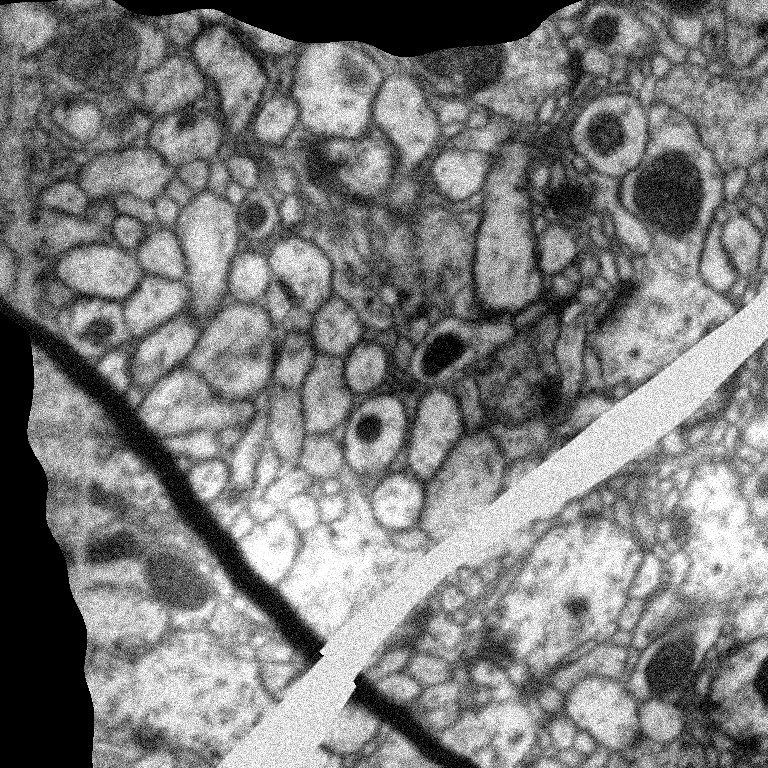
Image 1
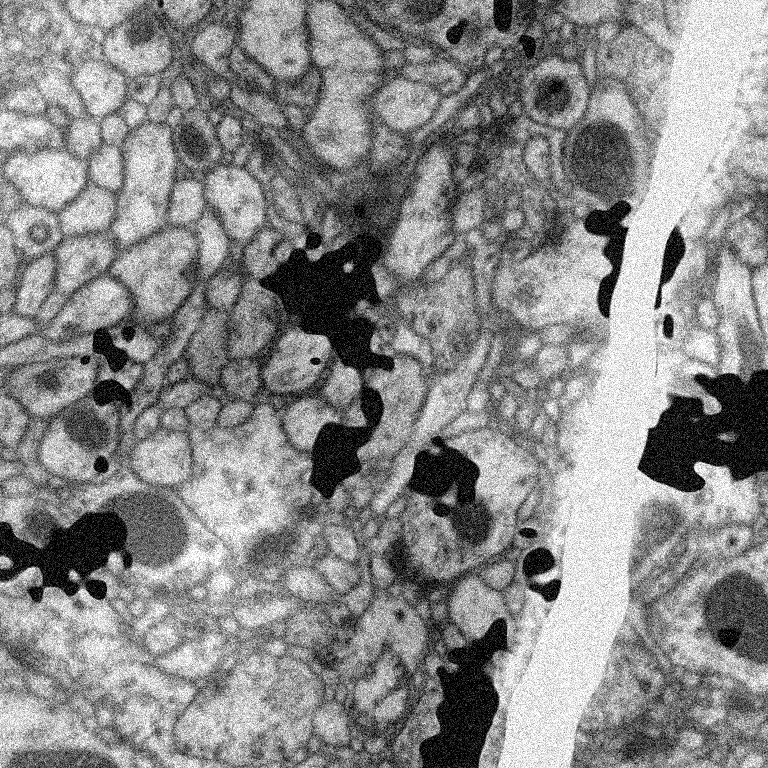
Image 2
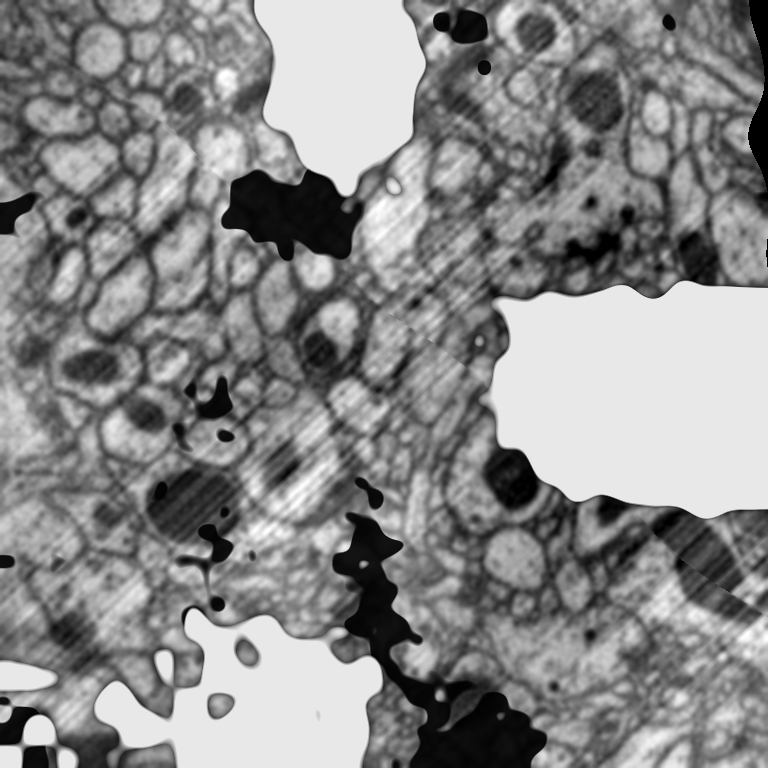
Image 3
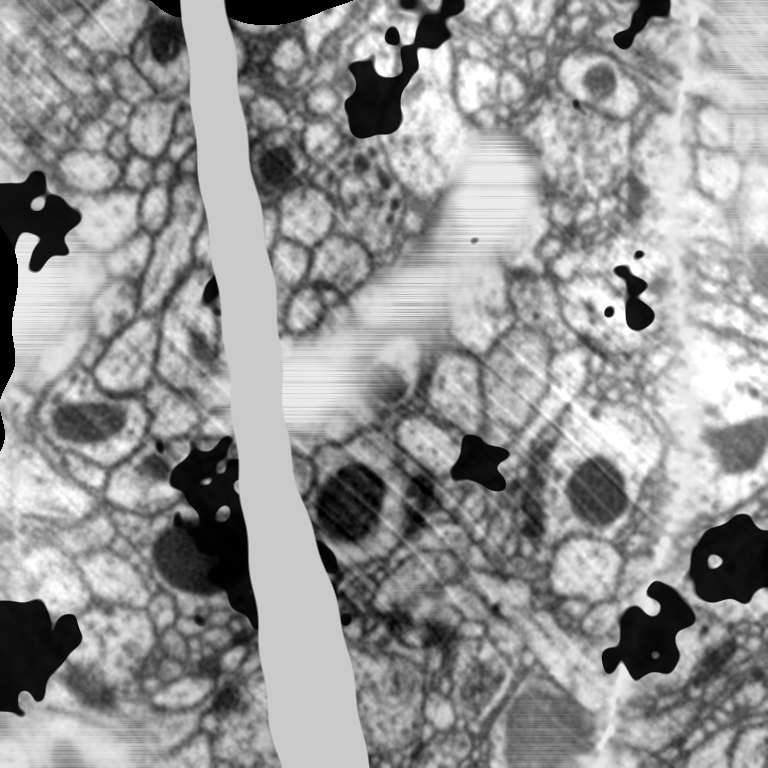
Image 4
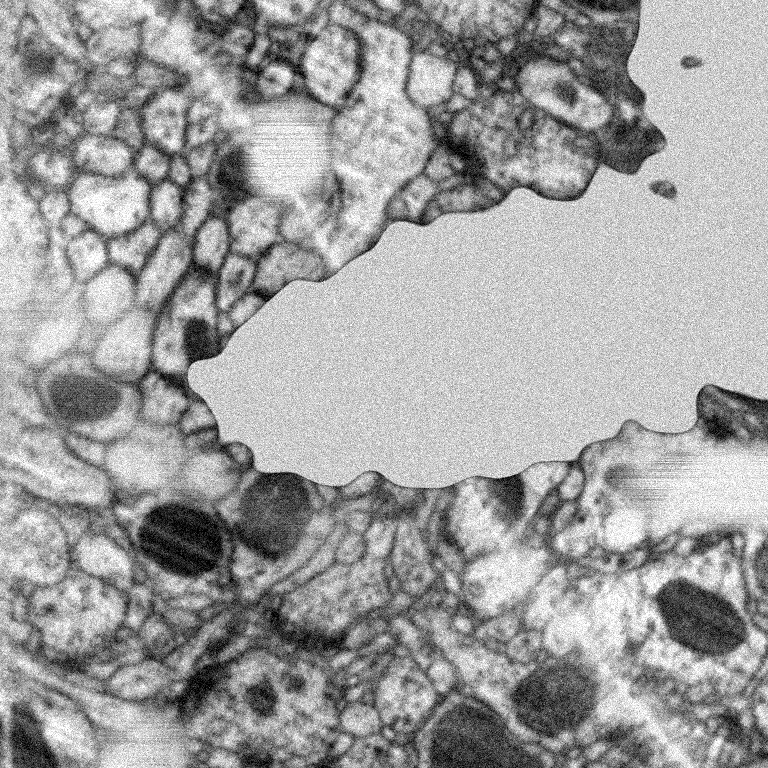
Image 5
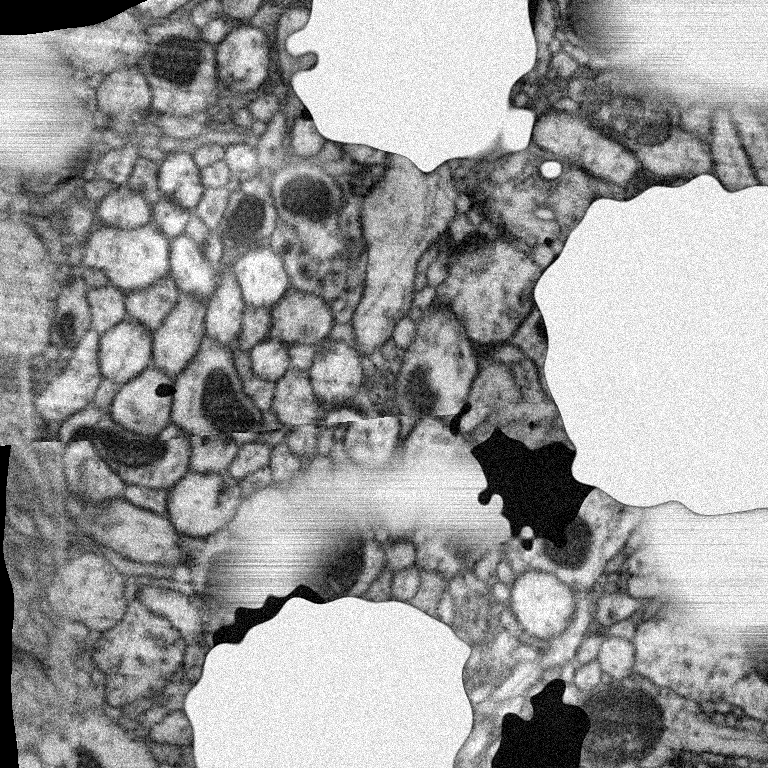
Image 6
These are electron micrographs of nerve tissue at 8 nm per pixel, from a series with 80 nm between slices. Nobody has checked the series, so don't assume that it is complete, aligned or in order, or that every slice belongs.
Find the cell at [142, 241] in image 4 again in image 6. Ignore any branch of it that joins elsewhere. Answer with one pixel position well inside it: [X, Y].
[152, 306]

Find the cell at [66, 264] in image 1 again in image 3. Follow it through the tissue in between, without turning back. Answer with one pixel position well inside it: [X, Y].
[83, 165]

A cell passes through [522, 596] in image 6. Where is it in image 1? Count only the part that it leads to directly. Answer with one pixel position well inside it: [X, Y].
[598, 705]

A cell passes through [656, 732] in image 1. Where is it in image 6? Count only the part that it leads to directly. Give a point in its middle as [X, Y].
[617, 657]

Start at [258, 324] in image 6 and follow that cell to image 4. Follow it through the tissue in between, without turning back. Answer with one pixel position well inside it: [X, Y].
[290, 262]

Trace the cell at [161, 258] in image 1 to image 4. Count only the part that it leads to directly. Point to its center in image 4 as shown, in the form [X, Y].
[157, 204]

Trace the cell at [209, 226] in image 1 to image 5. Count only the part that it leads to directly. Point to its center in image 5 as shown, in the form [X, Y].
[174, 257]

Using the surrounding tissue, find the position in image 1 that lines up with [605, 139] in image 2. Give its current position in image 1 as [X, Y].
[674, 183]

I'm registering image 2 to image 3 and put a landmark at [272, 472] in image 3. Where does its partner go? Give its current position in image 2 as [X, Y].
[214, 496]

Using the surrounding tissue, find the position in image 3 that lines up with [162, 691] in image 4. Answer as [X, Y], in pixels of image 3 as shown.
[149, 640]

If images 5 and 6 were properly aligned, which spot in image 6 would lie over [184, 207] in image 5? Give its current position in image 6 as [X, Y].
[195, 251]

